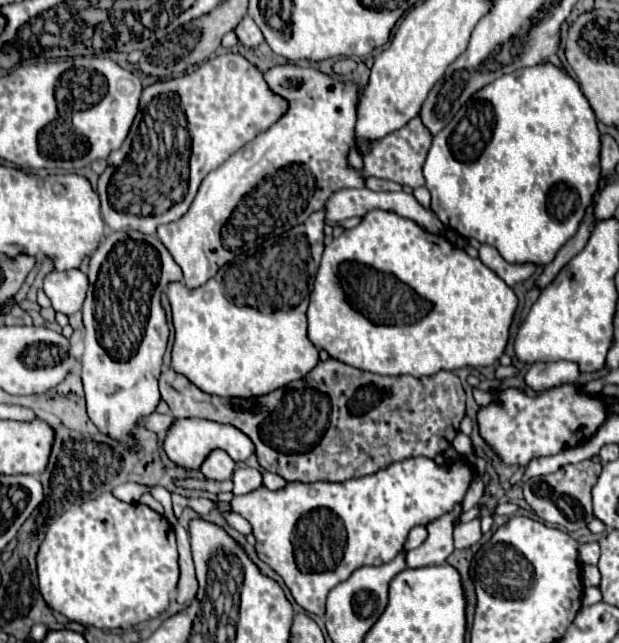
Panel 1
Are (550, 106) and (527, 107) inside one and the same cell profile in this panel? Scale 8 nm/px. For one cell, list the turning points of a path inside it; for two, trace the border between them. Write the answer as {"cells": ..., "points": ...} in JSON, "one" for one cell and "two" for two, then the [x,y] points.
{"cells":"one","points":[[538,104]]}

